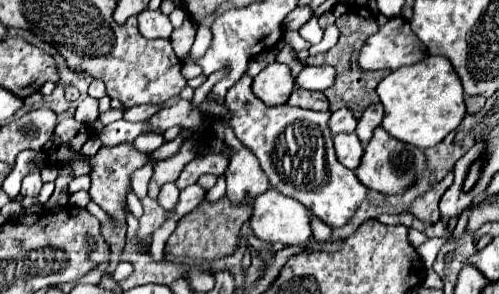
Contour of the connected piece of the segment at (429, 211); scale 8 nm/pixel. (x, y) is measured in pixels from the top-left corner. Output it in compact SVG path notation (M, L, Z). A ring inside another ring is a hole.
M449 172L439 184L435 184L429 192L425 192L423 196L419 196L413 204L411 204L411 214L419 220L425 222L437 222L439 220L439 198L443 196L443 192L451 186L453 182L453 172Z

